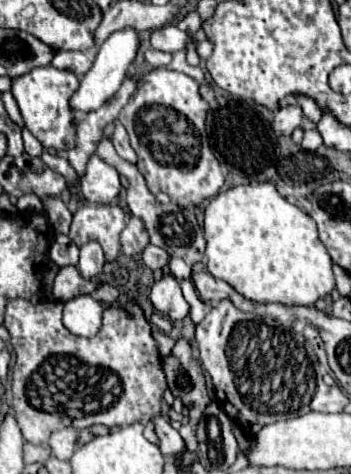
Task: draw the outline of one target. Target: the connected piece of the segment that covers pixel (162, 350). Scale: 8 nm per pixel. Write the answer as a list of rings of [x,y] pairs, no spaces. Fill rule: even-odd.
[[[153,332],[153,338],[157,340],[157,346],[159,346],[159,354],[161,354],[161,356],[167,356],[167,354],[171,352],[171,348],[173,348],[173,340],[171,340],[169,336],[161,334],[161,332]]]

